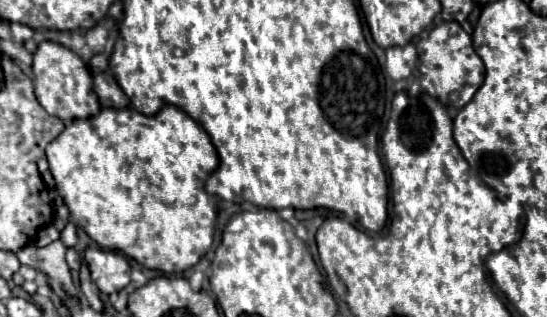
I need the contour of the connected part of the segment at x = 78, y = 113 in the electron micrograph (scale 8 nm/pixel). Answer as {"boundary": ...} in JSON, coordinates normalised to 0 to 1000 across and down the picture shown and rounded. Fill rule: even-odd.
{"boundary":[[[75,132],[60,170],[60,265],[71,328],[115,385],[133,372],[163,372],[181,353],[181,315],[170,290],[166,227],[155,196],[126,151],[104,132]]]}

